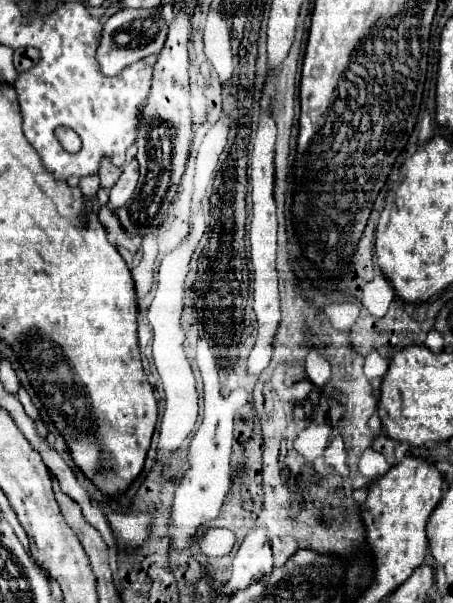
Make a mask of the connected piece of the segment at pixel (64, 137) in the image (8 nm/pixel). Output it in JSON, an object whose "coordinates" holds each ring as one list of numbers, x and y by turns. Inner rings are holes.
{"coordinates":[[57,128,55,136,67,152,75,152,81,148,81,140,71,128]]}

